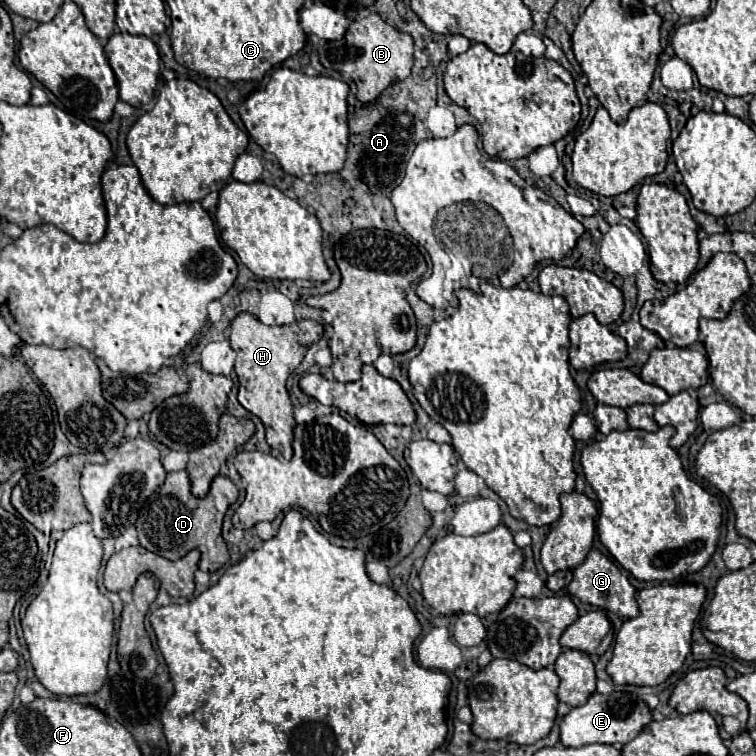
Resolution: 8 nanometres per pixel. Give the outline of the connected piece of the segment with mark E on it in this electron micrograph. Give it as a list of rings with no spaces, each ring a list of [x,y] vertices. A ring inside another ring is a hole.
[[[594,692],[584,706],[572,708],[570,714],[562,718],[560,724],[560,740],[564,746],[586,746],[586,744],[626,744],[634,740],[644,726],[652,722],[652,712],[642,698],[636,694],[622,694],[614,692],[610,696]]]

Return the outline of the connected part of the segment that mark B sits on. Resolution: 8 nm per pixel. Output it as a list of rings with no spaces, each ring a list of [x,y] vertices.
[[[370,14],[350,24],[342,46],[336,46],[336,42],[328,42],[322,48],[320,60],[326,68],[348,74],[354,80],[354,84],[358,86],[356,98],[360,102],[374,102],[390,84],[410,76],[414,62],[414,40],[410,34],[386,24],[378,14]]]

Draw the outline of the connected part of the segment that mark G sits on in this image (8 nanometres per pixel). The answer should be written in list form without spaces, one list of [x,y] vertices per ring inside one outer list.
[[[590,550],[586,560],[572,570],[572,582],[568,584],[568,594],[580,598],[586,604],[598,606],[602,610],[614,612],[622,618],[636,618],[638,616],[638,604],[636,604],[635,588],[630,584],[627,574],[618,568],[610,558],[606,558],[602,552],[598,550]]]

